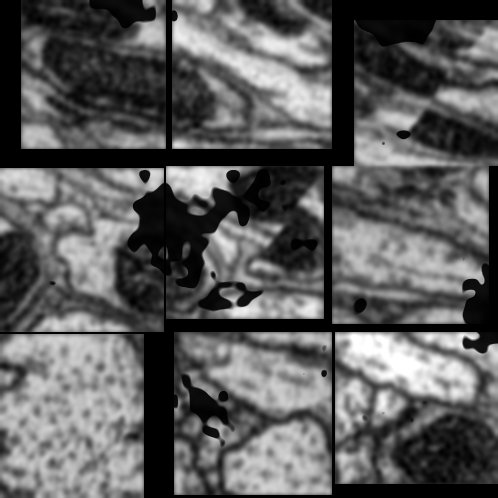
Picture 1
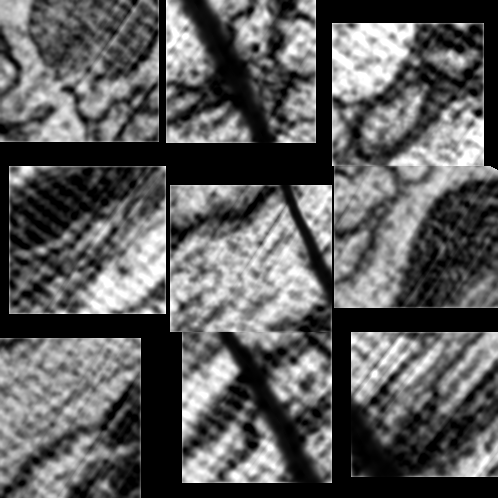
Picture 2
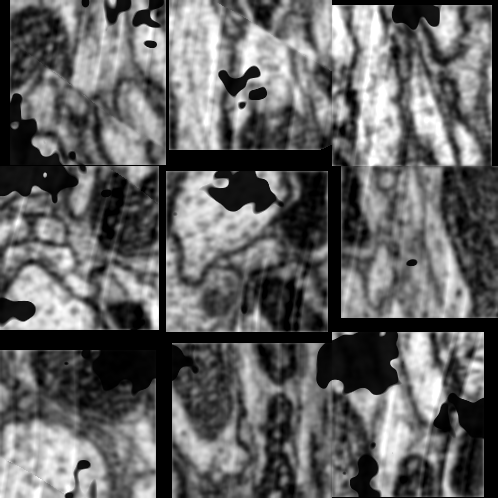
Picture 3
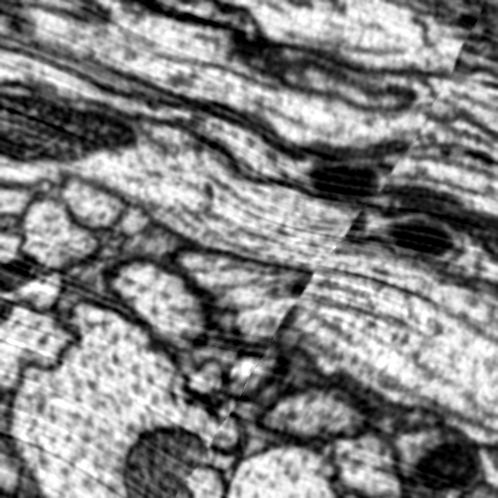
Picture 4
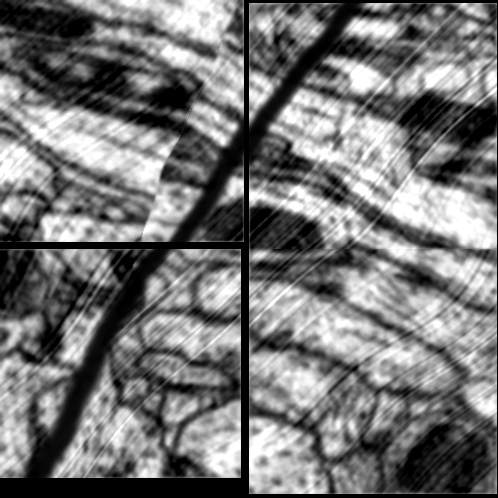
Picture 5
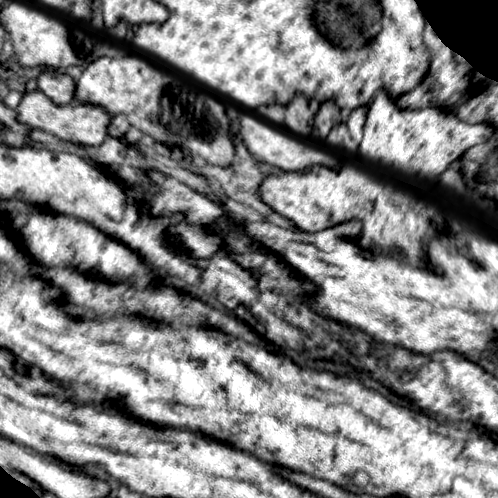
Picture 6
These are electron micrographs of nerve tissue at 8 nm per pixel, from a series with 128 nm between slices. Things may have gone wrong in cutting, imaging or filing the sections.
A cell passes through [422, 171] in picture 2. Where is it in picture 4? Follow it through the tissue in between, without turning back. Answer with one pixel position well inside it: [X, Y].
[10, 200]

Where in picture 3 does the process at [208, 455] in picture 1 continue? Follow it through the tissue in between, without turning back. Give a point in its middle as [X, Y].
[58, 259]

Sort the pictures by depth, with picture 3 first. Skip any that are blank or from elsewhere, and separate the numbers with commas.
3, 1, 5, 6, 4, 2

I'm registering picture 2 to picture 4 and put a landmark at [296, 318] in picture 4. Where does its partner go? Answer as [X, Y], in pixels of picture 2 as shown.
[186, 265]

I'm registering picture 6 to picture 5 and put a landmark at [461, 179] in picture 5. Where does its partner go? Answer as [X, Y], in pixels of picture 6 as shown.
[391, 476]

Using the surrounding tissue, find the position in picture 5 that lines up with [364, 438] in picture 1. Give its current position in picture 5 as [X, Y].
[355, 446]

